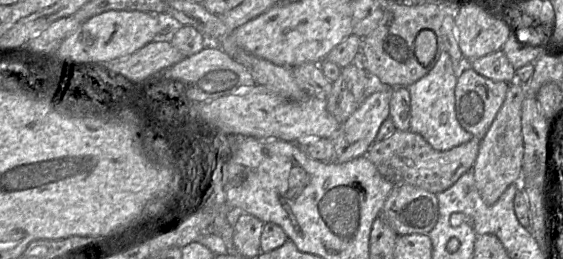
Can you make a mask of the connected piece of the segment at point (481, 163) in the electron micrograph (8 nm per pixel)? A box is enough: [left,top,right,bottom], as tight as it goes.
[472,81,526,203]

